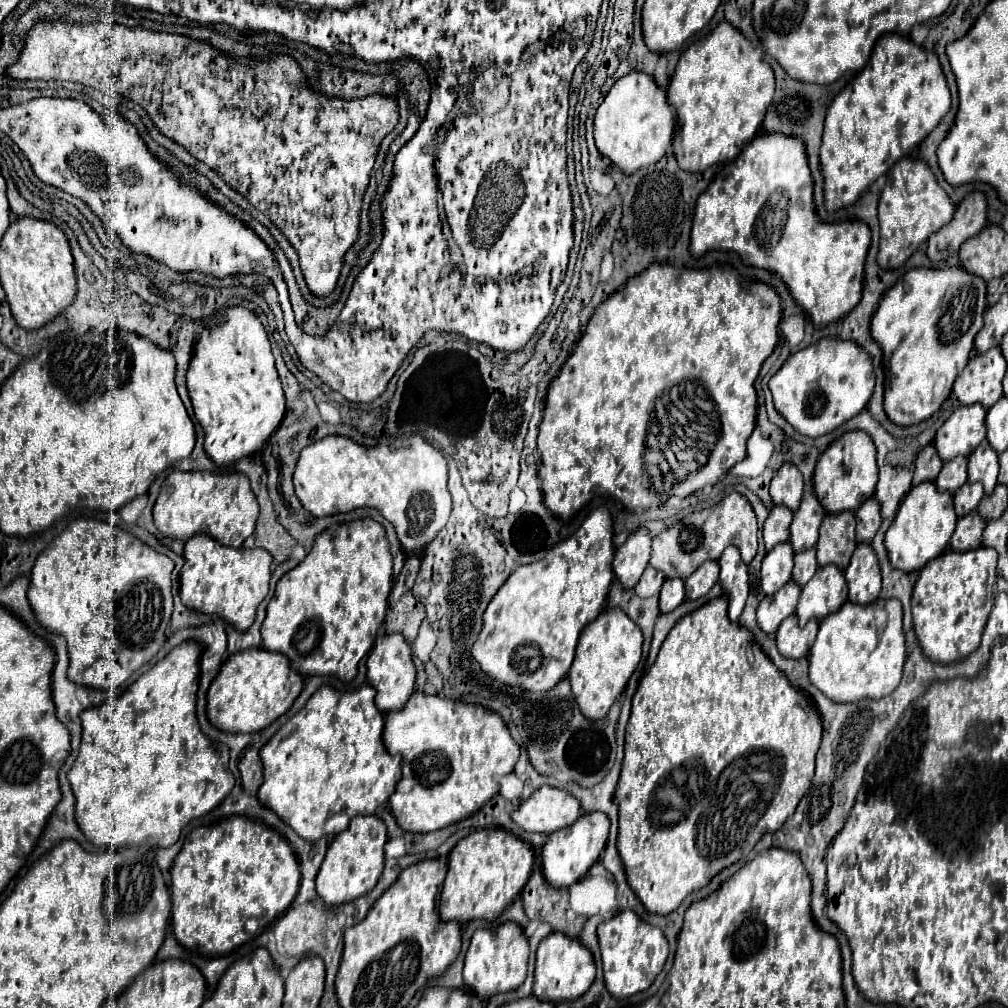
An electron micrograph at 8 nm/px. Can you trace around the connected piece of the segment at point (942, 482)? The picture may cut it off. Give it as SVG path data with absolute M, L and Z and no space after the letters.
M952 458L948 462L944 462L942 466L942 472L940 476L936 478L936 488L940 492L948 492L948 494L954 494L968 478L966 474L966 458Z

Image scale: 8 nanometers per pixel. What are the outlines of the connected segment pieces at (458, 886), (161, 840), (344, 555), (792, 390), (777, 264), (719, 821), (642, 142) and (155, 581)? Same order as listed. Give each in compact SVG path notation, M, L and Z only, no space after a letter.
M484 828L460 838L448 858L448 874L440 894L440 920L496 920L522 892L532 864L532 848L504 828Z
M184 642L180 648L174 648L164 660L160 660L152 670L144 672L126 692L118 697L111 698L100 706L88 708L88 712L80 714L82 720L82 744L80 744L80 754L76 758L76 762L72 764L70 772L68 772L68 780L72 784L72 792L76 796L76 822L80 826L80 830L84 832L84 836L96 844L96 846L112 846L112 848L120 848L120 846L172 846L182 828L194 820L200 818L204 814L208 814L212 808L220 806L224 802L224 798L232 792L234 788L234 776L228 770L228 750L222 744L216 744L214 740L210 740L206 734L202 734L198 720L196 720L196 684L198 684L198 676L200 676L200 666L198 666L198 658L200 658L200 644L192 642Z
M358 520L350 524L342 524L338 526L334 532L322 532L318 538L316 538L316 544L314 548L310 550L310 554L296 566L292 568L290 572L286 572L280 582L276 584L276 592L274 592L274 598L268 602L266 606L266 620L262 624L262 646L270 652L280 652L284 656L288 656L292 668L296 668L296 672L300 672L302 676L336 676L344 682L350 682L357 674L358 662L364 658L364 654L372 648L374 640L376 640L376 634L378 634L378 628L382 626L384 622L384 616L386 616L386 608L388 608L388 594L392 590L392 556L390 556L390 550L388 550L388 540L386 540L386 534L384 534L384 528L372 520Z
M822 338L816 344L810 344L808 348L792 354L784 366L770 378L768 388L774 398L774 408L782 418L788 420L788 424L802 436L824 436L838 426L842 426L846 420L856 416L860 410L866 408L868 396L872 396L874 388L874 370L872 360L866 354L864 348L860 348L852 340L840 340L840 338Z
M778 132L756 136L698 196L690 254L700 258L712 250L740 252L746 266L780 274L812 324L824 328L860 302L870 228L859 220L820 222L812 206L812 188L814 182L800 140Z
M726 596L714 598L702 608L678 620L678 624L666 636L656 662L652 664L648 674L644 674L632 698L632 714L626 726L624 760L622 760L622 770L620 770L620 778L618 778L618 786L614 794L620 806L620 826L618 826L616 848L624 864L624 872L626 872L626 880L630 888L640 898L644 908L652 914L668 916L680 906L680 902L690 892L704 888L720 870L728 868L730 864L746 856L766 832L778 830L786 822L786 818L796 810L800 798L810 788L810 782L814 778L814 760L816 760L816 752L822 738L820 716L818 712L814 712L814 708L812 710L806 708L802 692L792 688L786 676L762 652L760 644L752 644L752 642L754 642L752 634L746 628L740 628L740 624L734 624L728 620L728 598Z
M630 72L612 86L612 90L596 110L596 148L624 174L634 174L648 164L656 164L656 160L666 154L666 148L672 144L674 116L676 110L668 104L666 92L654 82L654 78L644 72Z
M78 518L74 520L36 560L34 568L32 568L32 576L30 576L30 590L28 590L28 600L32 604L32 610L38 618L38 622L64 636L66 640L66 648L68 648L68 660L70 660L70 666L68 666L68 680L72 680L74 684L78 686L88 686L88 688L104 688L104 690L114 690L118 688L122 682L126 682L138 668L142 668L146 662L150 662L158 650L164 646L166 642L166 628L170 624L170 614L172 614L172 580L170 580L170 574L172 574L172 568L174 568L174 562L152 550L150 546L146 546L144 542L140 542L136 536L128 534L126 530L120 530L120 528L114 528L112 524L108 522L98 522L98 520L84 520L84 518Z

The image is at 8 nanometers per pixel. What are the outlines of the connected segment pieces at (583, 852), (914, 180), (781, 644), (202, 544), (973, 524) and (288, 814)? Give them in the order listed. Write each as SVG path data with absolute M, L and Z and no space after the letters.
M588 812L582 814L576 820L576 824L560 832L552 832L552 836L548 836L542 848L542 872L546 882L554 888L568 888L570 884L580 880L590 870L590 866L598 862L608 840L608 830L610 830L610 820L604 812Z
M902 158L888 172L886 186L880 194L878 204L878 220L880 220L880 250L878 250L878 266L884 270L900 268L916 248L934 232L938 232L944 224L948 224L954 216L954 204L948 194L936 182L932 170L922 160Z
M788 616L776 632L776 644L784 658L804 658L816 640L818 622L810 620L806 626L798 626L796 616Z
M200 534L184 544L184 560L180 572L182 602L196 612L218 616L236 630L246 632L256 618L256 606L268 594L272 556L260 548L236 550Z
M970 512L968 516L962 516L958 520L956 532L950 540L952 550L956 552L968 552L968 550L976 550L982 544L982 532L984 532L984 518L978 512Z
M368 684L352 692L336 692L330 686L322 686L260 750L264 766L264 784L258 790L260 804L278 814L308 842L340 834L356 814L374 814L380 804L388 802L402 778L400 756L392 756L382 742L384 714L376 708L374 696L376 688Z

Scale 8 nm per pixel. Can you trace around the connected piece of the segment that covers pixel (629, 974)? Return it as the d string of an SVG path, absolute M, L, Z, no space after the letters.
M632 910L618 912L612 920L598 926L598 944L602 952L602 968L606 990L614 998L626 998L646 990L668 958L668 942L660 928L642 922Z

